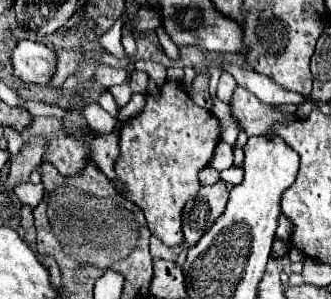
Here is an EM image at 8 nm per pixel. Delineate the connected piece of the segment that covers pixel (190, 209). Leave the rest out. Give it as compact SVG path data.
M219 180L213 186L201 186L197 196L185 204L181 220L183 220L183 236L189 246L197 244L201 234L213 226L213 220L221 216L227 198L229 192L225 188L225 182Z

